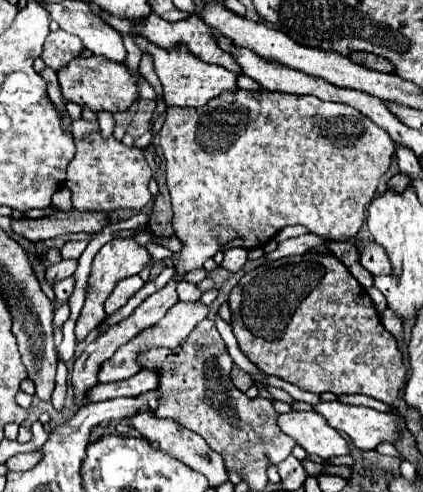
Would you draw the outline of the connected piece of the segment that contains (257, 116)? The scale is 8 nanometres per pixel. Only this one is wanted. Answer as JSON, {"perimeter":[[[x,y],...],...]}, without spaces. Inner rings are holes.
{"perimeter":[[[237,91],[237,93],[223,93],[221,97],[217,99],[211,99],[207,105],[199,107],[199,109],[193,109],[193,107],[169,107],[167,109],[167,119],[161,127],[161,131],[157,133],[159,135],[159,141],[161,141],[161,147],[163,147],[163,155],[165,155],[165,167],[167,167],[167,189],[169,189],[169,195],[171,195],[171,205],[173,205],[173,231],[177,235],[177,239],[183,243],[183,249],[181,249],[181,255],[179,255],[179,261],[175,265],[175,277],[173,281],[169,281],[161,291],[153,293],[151,297],[147,297],[135,311],[133,315],[129,315],[127,319],[123,319],[121,323],[117,323],[115,327],[111,327],[109,331],[105,331],[103,335],[99,335],[93,343],[89,343],[85,347],[85,351],[81,353],[81,357],[75,361],[75,369],[71,373],[71,385],[73,385],[73,393],[75,393],[75,403],[77,407],[83,407],[83,403],[87,403],[87,389],[91,389],[91,385],[97,385],[97,373],[103,365],[103,361],[107,361],[121,345],[125,345],[131,337],[135,337],[139,331],[147,329],[149,325],[155,325],[159,319],[163,319],[163,315],[167,313],[169,307],[173,307],[179,297],[177,297],[177,283],[193,269],[201,269],[203,263],[213,257],[217,251],[225,253],[227,249],[233,249],[233,247],[243,247],[243,249],[255,249],[255,247],[263,247],[267,241],[271,241],[283,227],[287,225],[305,225],[310,232],[319,235],[333,237],[333,239],[345,239],[345,237],[351,237],[359,231],[359,227],[363,225],[363,219],[365,219],[365,207],[367,203],[371,203],[371,199],[375,197],[375,189],[377,189],[377,183],[379,179],[387,173],[389,169],[389,163],[391,163],[391,157],[393,157],[393,149],[395,149],[395,143],[393,139],[387,135],[385,129],[377,127],[369,117],[365,117],[363,113],[359,113],[355,107],[349,107],[349,105],[343,105],[343,103],[327,103],[327,101],[321,101],[317,97],[311,97],[311,95],[305,95],[305,97],[297,97],[297,95],[287,95],[287,93],[267,93],[267,91],[259,91],[259,93],[249,93],[249,91]]]}

